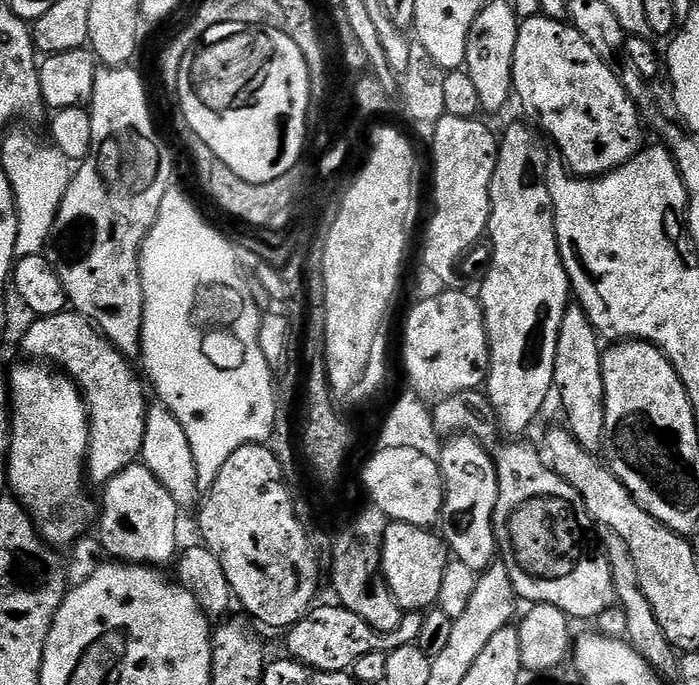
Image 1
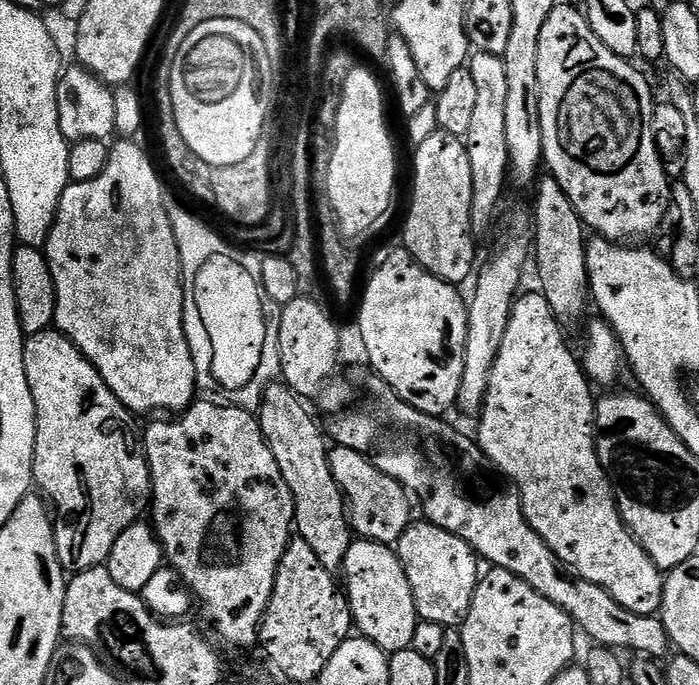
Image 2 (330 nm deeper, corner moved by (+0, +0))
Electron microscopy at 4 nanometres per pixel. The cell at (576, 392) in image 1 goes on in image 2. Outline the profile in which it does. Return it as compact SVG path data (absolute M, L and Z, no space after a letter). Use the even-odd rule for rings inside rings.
M550 174L539 177L536 188L536 212L534 211L534 268L540 271L539 291L544 293L546 302L550 302L550 310L554 310L554 318L560 327L571 330L585 323L584 311L590 308L590 289L588 286L588 267L586 266L586 254L588 245L586 243L586 225L574 210L566 190L558 186L558 182Z

